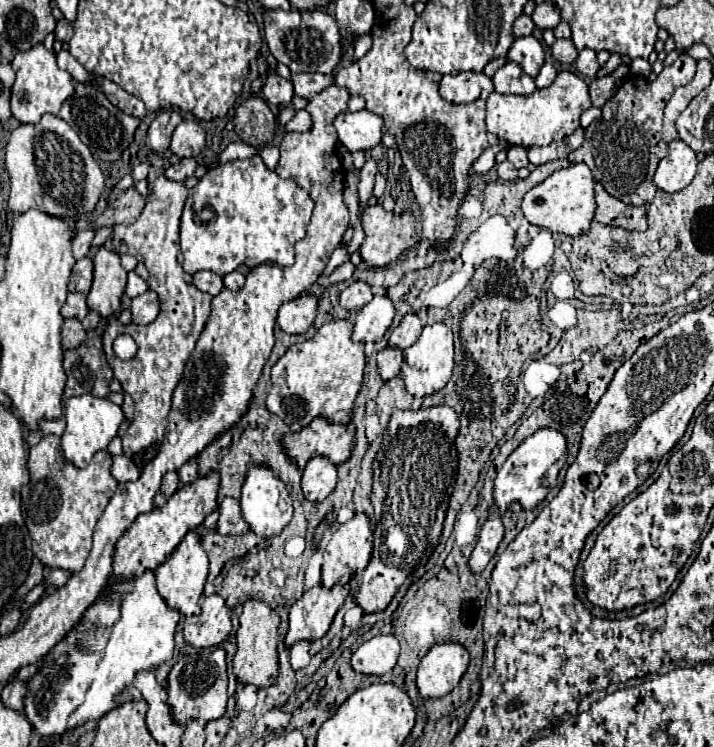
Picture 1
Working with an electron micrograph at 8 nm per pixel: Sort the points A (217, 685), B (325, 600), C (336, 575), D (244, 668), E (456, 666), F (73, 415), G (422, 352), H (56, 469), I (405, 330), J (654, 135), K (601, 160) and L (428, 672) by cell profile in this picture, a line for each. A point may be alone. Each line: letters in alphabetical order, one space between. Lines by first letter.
A
B
C
D
E L
F
G
H
I
J K

